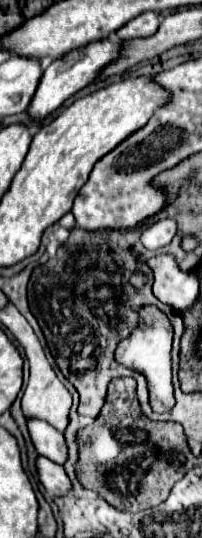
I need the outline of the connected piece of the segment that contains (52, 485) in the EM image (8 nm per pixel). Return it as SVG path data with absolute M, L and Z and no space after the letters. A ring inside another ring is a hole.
M38 457L38 475L40 475L40 483L56 497L68 495L68 491L72 491L72 483L64 467L48 461L46 457Z

